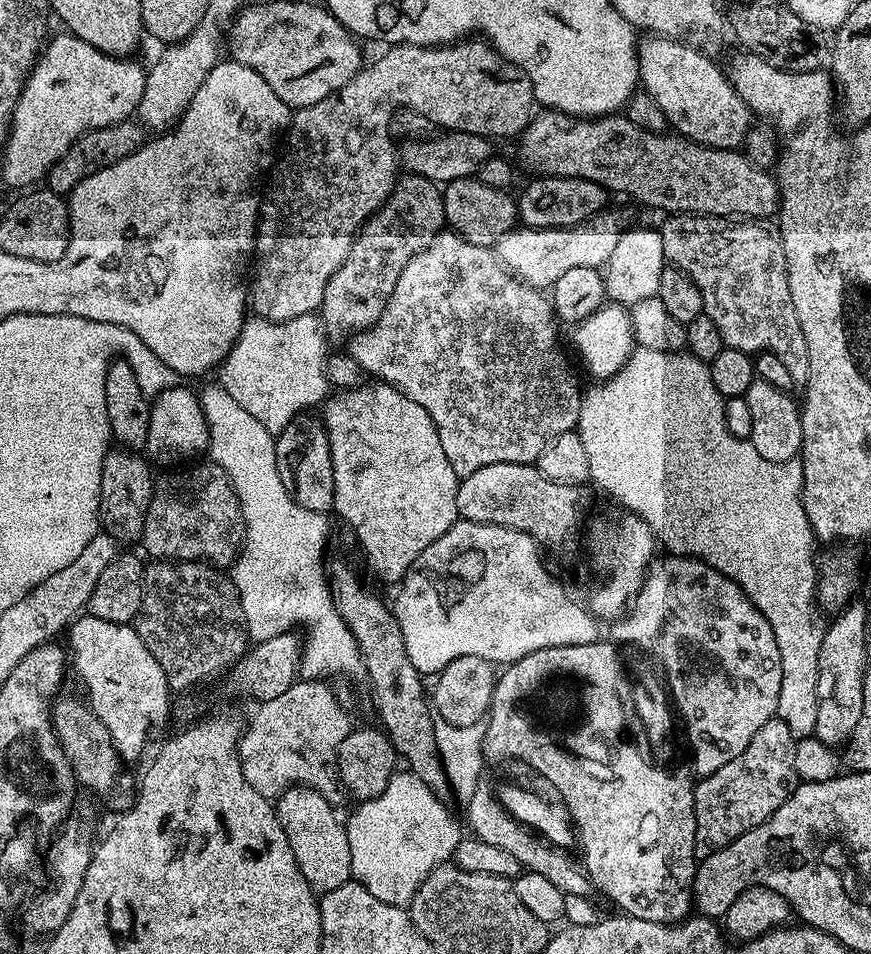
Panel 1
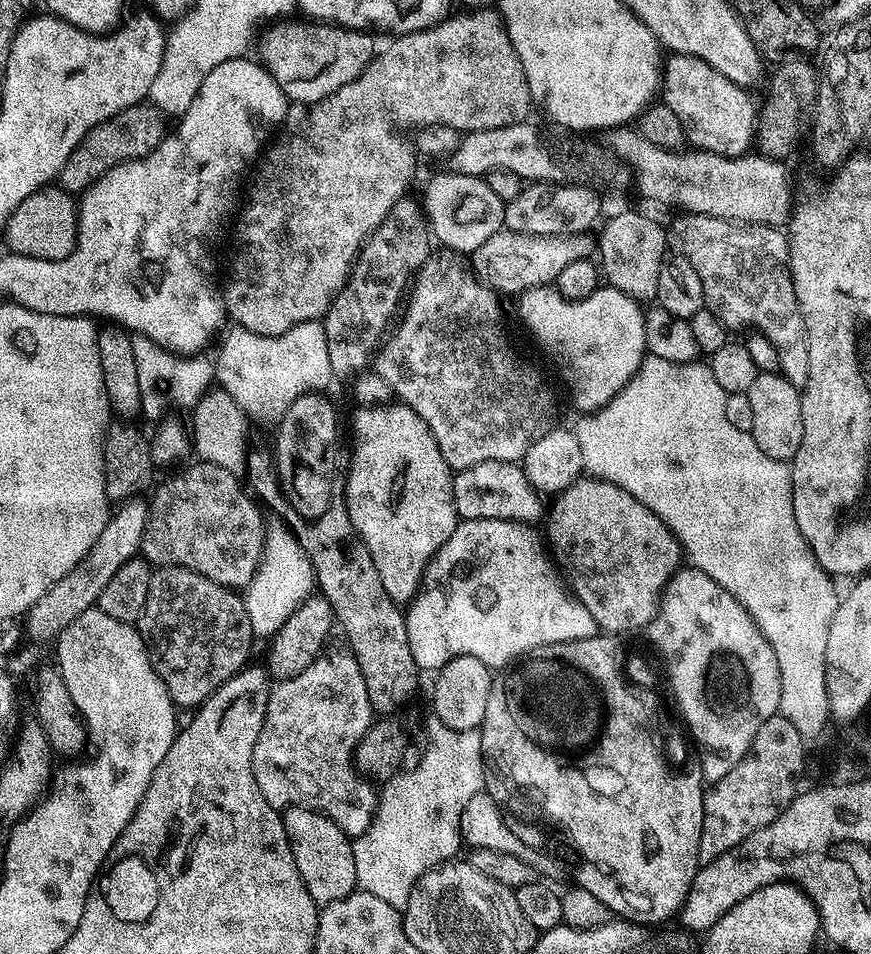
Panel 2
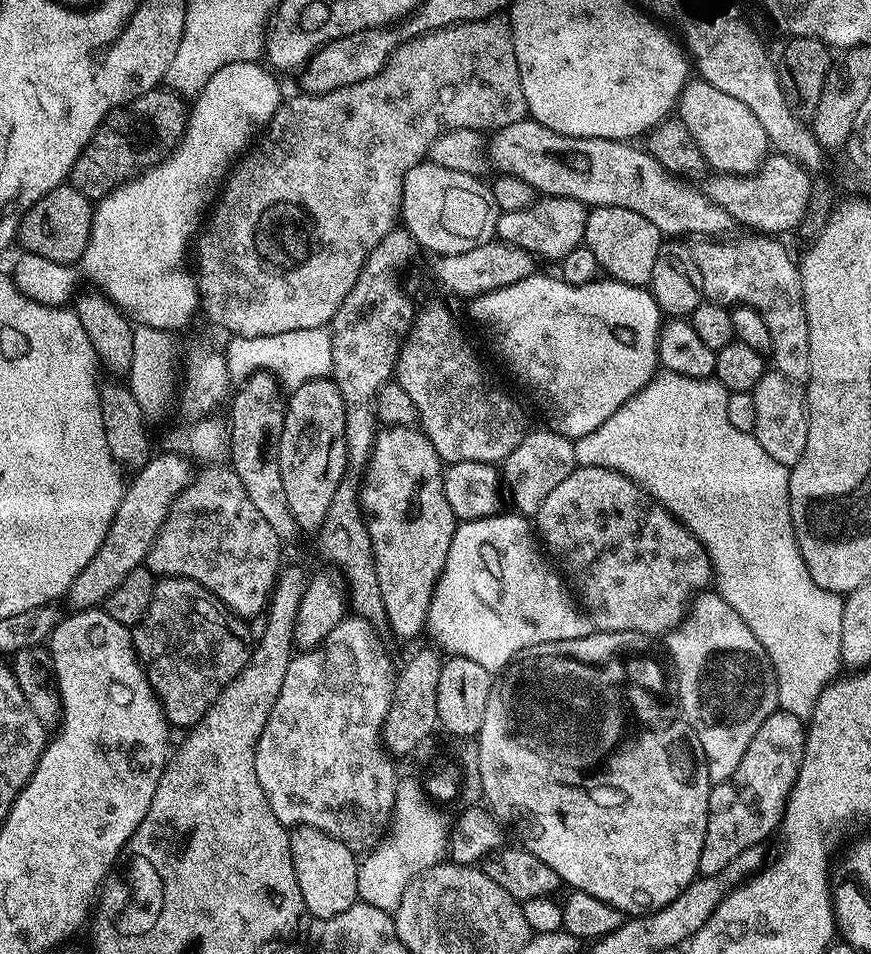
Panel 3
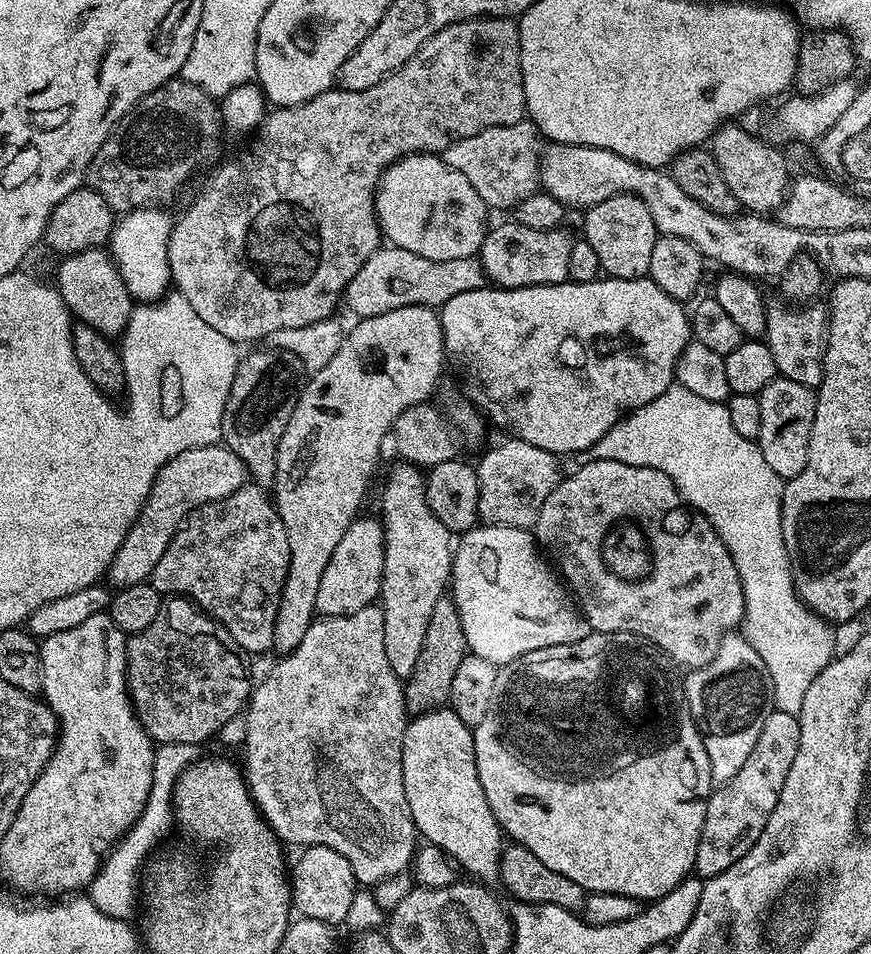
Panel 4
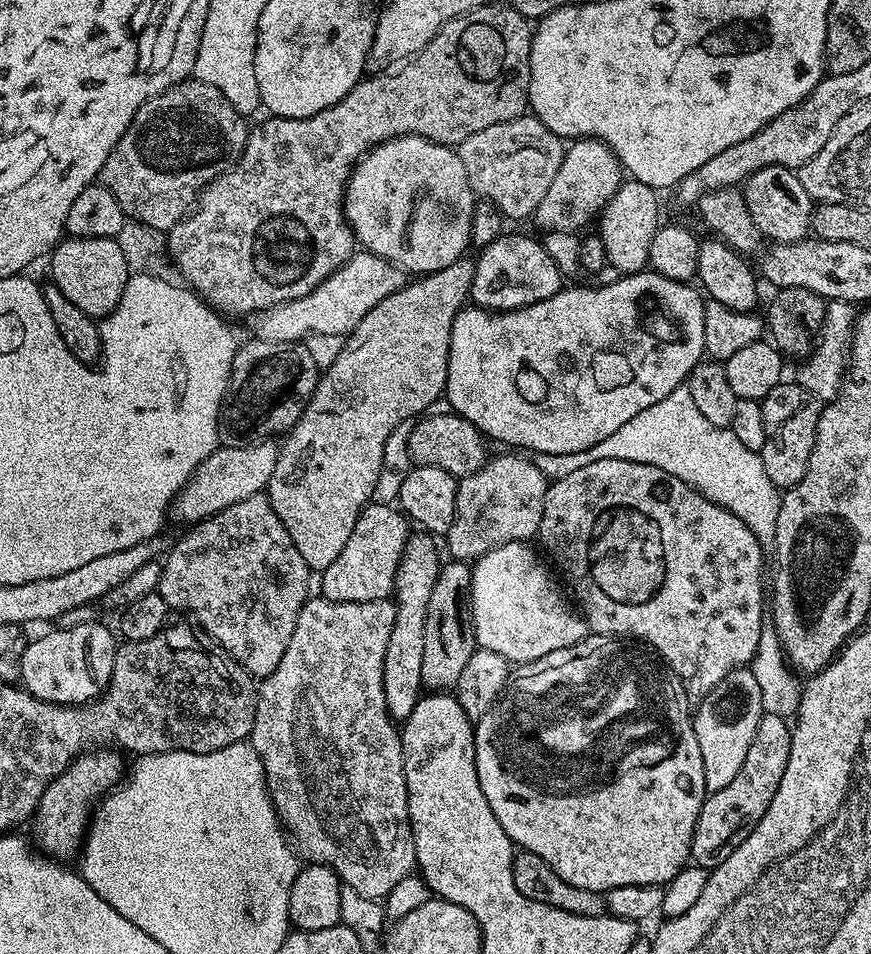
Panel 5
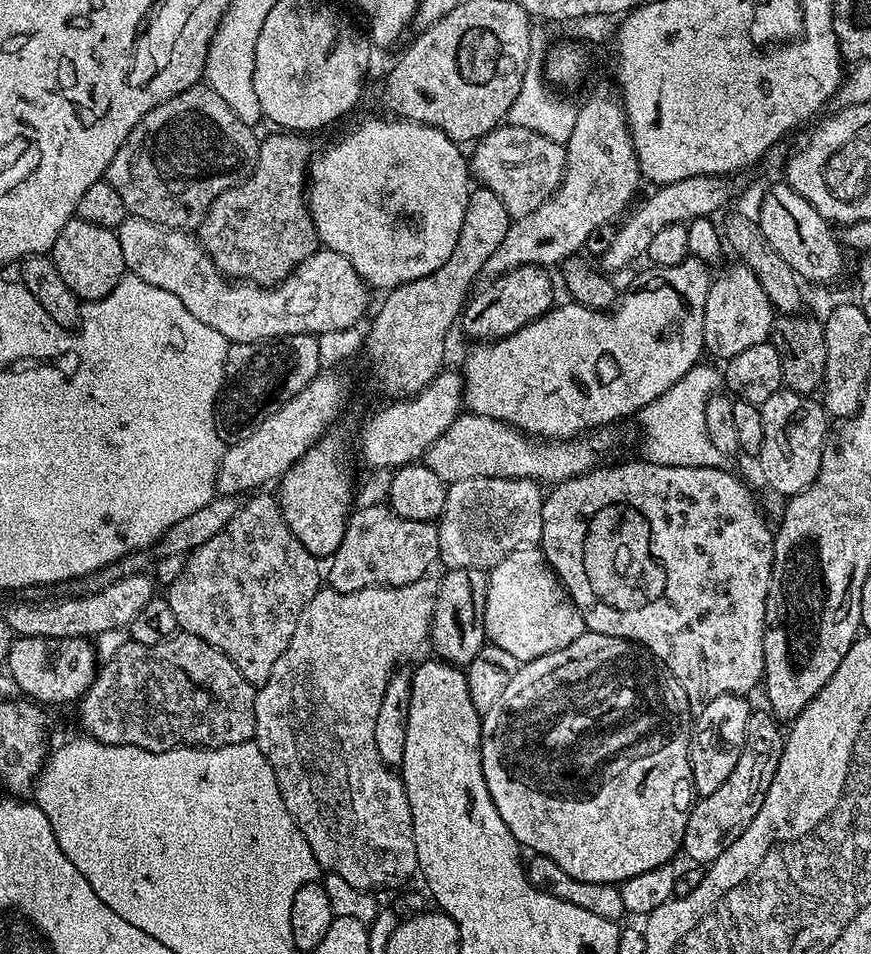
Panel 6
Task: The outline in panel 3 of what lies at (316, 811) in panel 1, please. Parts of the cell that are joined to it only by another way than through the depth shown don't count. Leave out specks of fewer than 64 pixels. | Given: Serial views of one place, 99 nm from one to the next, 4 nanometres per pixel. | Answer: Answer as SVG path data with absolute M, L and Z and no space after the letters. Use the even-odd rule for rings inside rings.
M300 826L289 831L290 858L294 862L294 874L298 878L298 890L302 890L302 902L309 917L317 916L320 922L350 910L358 903L357 853L352 852L338 838L310 826Z

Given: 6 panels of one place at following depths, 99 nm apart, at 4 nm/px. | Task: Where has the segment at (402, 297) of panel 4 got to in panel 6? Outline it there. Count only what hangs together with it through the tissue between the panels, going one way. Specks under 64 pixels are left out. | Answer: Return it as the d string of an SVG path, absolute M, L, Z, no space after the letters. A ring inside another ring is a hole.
M129 215L128 219L123 220L120 223L120 227L115 229L115 233L118 238L118 246L122 246L124 267L131 275L142 278L142 282L150 282L150 286L158 286L158 290L170 290L170 294L174 294L174 298L178 298L178 302L182 302L182 306L186 306L186 310L190 310L190 314L194 314L194 318L198 318L198 322L206 322L206 326L210 330L214 330L217 336L224 337L225 341L231 342L232 344L259 344L270 340L278 340L281 336L303 336L305 334L317 337L326 334L330 330L344 330L346 326L361 323L361 321L365 319L363 316L364 311L368 308L369 285L364 283L363 278L358 274L358 270L354 270L350 258L346 258L337 252L331 252L328 248L321 247L310 258L306 258L306 262L298 265L281 284L268 287L229 280L224 273L218 270L218 266L214 266L214 262L206 254L206 250L201 246L199 239L187 231L177 230L175 228L163 228L154 222L146 222L146 218Z

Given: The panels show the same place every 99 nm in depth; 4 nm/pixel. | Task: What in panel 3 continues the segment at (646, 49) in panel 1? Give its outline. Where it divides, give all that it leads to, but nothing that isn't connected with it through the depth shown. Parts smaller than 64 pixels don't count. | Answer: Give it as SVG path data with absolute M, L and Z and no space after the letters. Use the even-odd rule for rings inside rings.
M697 79L685 87L684 93L678 101L678 118L698 142L709 169L713 173L725 176L751 176L760 171L764 161L770 155L766 130L762 130L758 118L754 118L754 114L750 114L749 108L744 103L738 102L738 98L730 98L730 94L722 94L722 90L714 90L714 86L710 86L705 80Z

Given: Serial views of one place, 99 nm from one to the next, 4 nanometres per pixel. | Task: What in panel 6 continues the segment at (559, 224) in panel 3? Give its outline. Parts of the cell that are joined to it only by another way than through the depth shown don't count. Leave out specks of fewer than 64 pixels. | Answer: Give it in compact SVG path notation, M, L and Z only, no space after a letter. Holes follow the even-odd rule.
M523 264L506 274L489 279L488 285L479 292L471 293L464 305L462 328L472 342L491 342L502 336L509 336L531 320L536 320L553 307L552 280L548 277L549 269L538 264Z

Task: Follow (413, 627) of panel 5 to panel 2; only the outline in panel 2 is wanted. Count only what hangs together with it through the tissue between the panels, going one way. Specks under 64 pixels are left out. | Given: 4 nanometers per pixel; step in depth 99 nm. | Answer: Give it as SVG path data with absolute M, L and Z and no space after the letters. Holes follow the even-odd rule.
M396 402L389 406L378 408L369 408L360 406L355 409L356 412L356 446L352 450L352 473L347 473L347 485L345 488L346 506L349 510L349 516L353 520L353 530L355 535L362 541L369 550L373 558L374 567L378 570L378 575L382 578L383 589L389 594L396 605L404 606L416 599L416 593L420 591L420 581L424 578L424 572L428 569L428 564L432 561L436 551L443 546L446 538L454 534L458 517L456 507L452 501L452 477L453 469L448 467L446 458L442 458L442 450L438 450L438 442L434 442L434 434L430 434L430 426L418 418L418 414L413 408L409 408L403 402Z

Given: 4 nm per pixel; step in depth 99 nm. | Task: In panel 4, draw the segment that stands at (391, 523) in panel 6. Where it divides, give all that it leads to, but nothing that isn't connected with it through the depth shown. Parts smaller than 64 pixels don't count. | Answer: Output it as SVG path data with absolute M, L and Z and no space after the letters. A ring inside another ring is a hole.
M364 514L353 520L346 534L342 534L342 542L334 546L334 554L330 554L330 562L322 570L322 583L318 585L316 611L320 616L354 614L379 601L384 573L384 525L373 516Z

